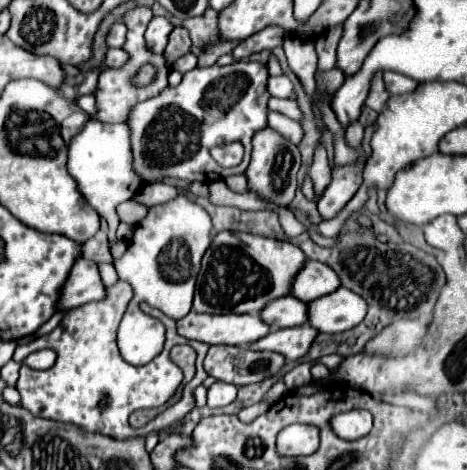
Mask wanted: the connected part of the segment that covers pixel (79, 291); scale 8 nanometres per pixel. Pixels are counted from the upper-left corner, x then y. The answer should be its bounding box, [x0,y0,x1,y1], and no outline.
[56,258,104,312]

